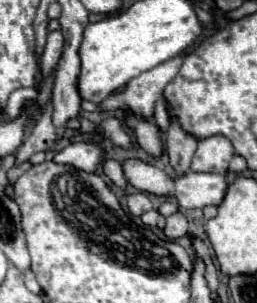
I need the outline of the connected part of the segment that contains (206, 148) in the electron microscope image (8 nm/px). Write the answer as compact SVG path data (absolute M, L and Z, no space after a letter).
M212 135L198 141L198 149L192 159L192 171L220 173L228 171L228 163L234 155L232 143L224 135Z

